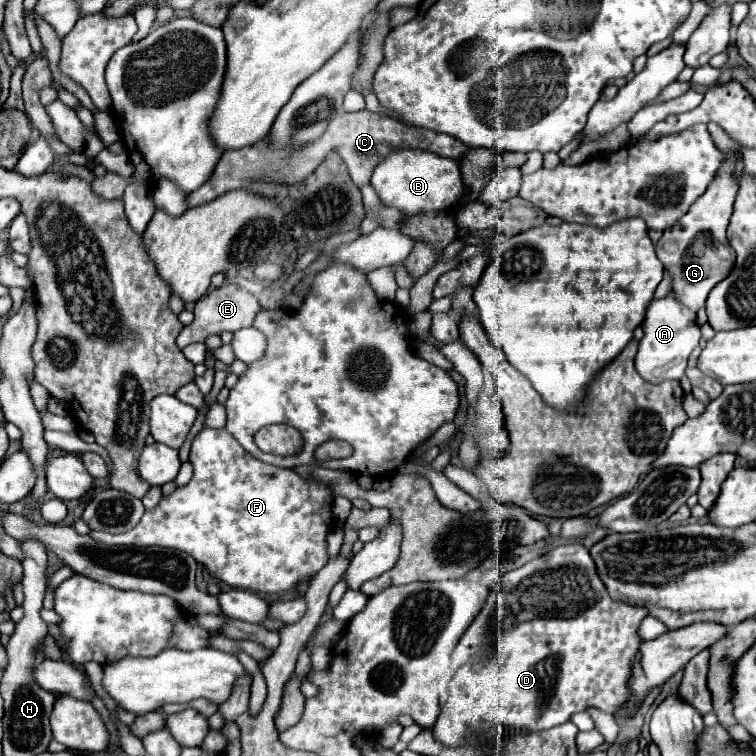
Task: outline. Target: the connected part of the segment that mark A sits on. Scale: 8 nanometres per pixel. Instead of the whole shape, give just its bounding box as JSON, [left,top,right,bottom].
[636,294,700,384]

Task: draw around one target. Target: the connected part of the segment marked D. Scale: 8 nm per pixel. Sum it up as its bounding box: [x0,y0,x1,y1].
[420,544,646,746]

